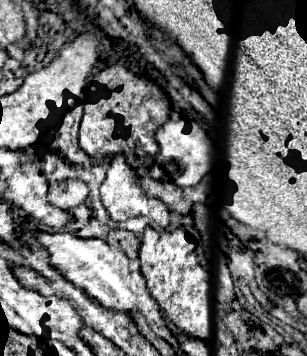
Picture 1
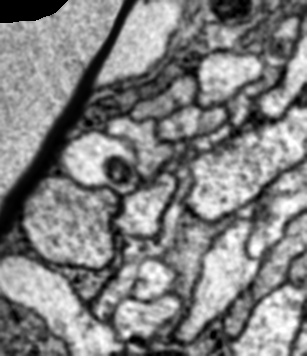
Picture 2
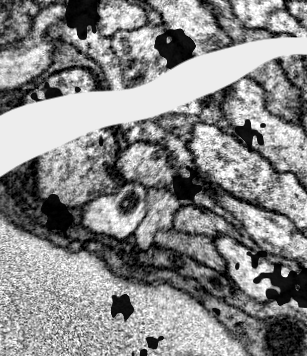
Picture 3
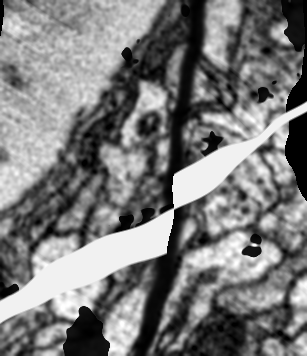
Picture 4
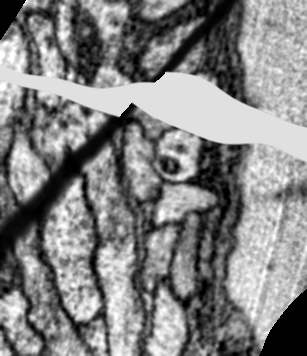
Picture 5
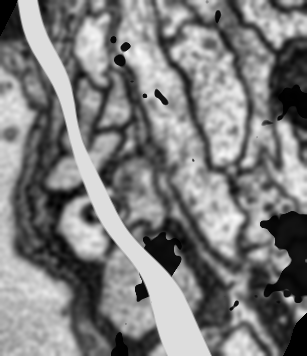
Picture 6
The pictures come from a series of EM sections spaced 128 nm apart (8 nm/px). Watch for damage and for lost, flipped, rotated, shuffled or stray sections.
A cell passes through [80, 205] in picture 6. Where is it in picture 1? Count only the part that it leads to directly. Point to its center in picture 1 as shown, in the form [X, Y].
[189, 154]

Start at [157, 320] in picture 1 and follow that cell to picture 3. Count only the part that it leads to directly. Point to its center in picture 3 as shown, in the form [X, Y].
[190, 21]

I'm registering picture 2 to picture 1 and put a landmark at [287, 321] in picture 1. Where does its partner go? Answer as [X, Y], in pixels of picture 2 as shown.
[277, 3]

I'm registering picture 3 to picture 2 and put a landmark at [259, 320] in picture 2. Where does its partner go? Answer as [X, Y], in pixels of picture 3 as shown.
[246, 2]

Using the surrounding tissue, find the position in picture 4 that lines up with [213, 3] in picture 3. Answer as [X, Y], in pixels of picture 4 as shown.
[294, 265]

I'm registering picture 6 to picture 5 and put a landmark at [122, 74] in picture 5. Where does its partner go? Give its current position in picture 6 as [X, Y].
[227, 260]

